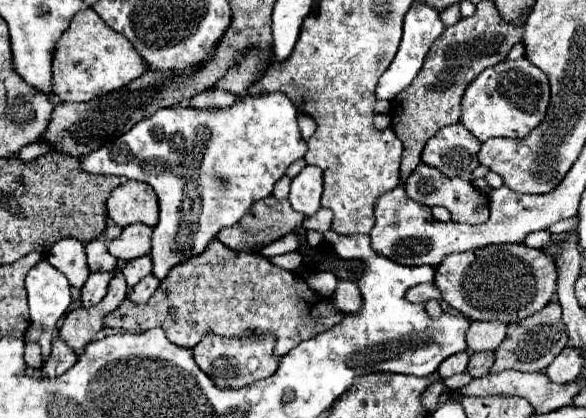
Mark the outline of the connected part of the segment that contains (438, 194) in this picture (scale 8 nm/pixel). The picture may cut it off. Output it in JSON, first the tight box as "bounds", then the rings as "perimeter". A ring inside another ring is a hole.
{"bounds":[405,164,489,224],"perimeter":[[[419,164],[411,176],[405,182],[405,190],[409,194],[409,198],[413,198],[415,202],[427,204],[427,206],[445,206],[447,210],[451,210],[453,220],[461,222],[461,224],[483,224],[489,218],[489,200],[475,190],[475,186],[471,182],[465,182],[461,178],[445,178],[443,174],[437,172],[437,168],[431,168],[427,164]]]}

